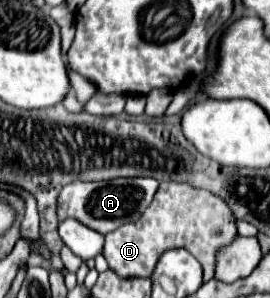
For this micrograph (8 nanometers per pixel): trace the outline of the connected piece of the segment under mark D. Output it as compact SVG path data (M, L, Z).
M161 183L139 221L119 227L115 233L105 237L103 255L119 277L149 277L163 251L171 247L185 247L201 263L203 279L209 281L215 273L217 249L229 245L235 237L235 217L221 197L207 193L205 189L195 189L187 183Z

